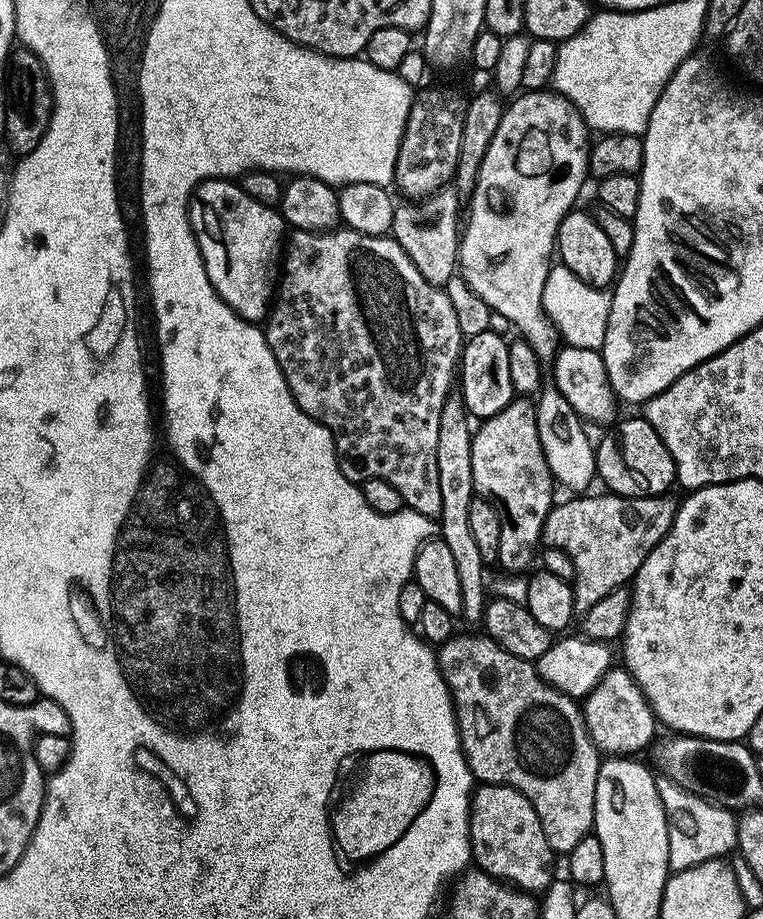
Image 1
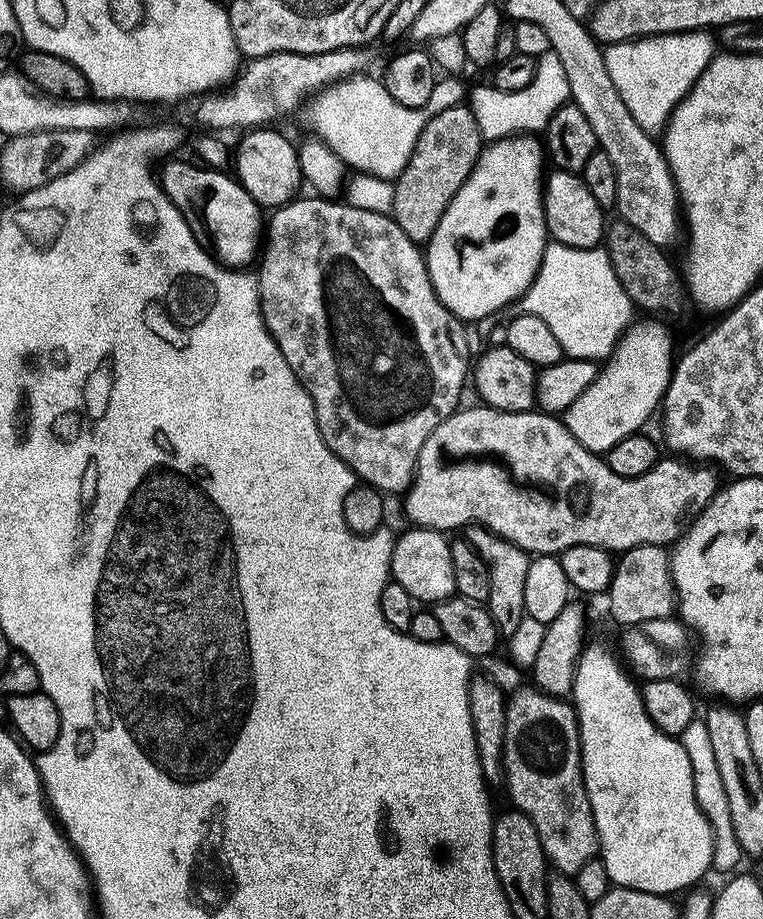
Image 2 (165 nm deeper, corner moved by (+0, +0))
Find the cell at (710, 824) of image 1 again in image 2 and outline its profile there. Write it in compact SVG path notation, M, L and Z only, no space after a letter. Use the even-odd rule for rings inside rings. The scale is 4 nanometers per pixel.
M703 722L691 724L678 737L683 744L686 754L690 754L690 762L694 770L694 790L698 798L698 804L706 814L706 818L712 827L714 838L714 854L712 863L715 871L735 873L743 860L746 860L746 853L738 842L738 834L734 830L734 817L730 812L730 798L726 798L726 786L722 782L722 774L718 771L718 761L714 758L714 745L710 743L710 730Z

